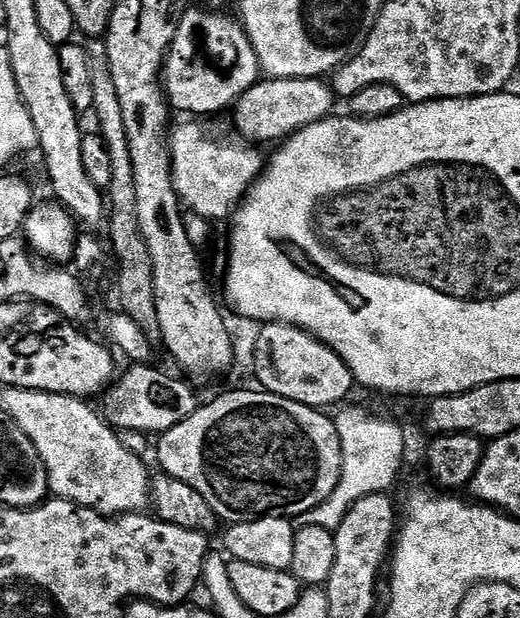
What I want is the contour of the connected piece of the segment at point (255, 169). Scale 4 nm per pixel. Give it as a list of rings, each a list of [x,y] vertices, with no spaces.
[[[186,122],[190,123],[182,123],[178,128],[175,126],[168,135],[168,158],[174,191],[179,200],[200,217],[209,221],[229,220],[238,204],[246,198],[255,179],[262,174],[264,155],[262,159],[259,148],[249,142],[229,143],[226,139],[213,139],[198,124],[201,122]]]

